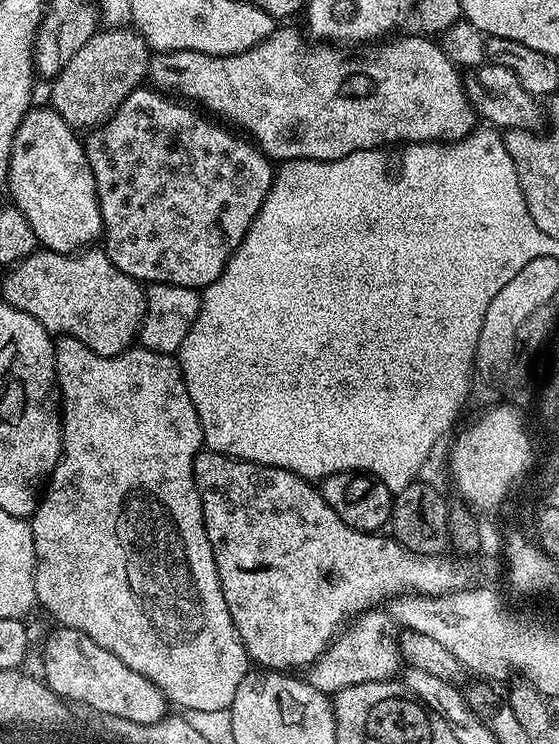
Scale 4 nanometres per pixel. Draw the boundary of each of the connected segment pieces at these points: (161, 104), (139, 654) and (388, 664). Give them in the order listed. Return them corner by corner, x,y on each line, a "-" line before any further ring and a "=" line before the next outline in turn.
138,87
103,124
87,133
88,140
86,136
83,145
94,174
96,197
104,223
102,250
110,262
114,262
122,274
148,286
173,284
203,290
220,277
256,219
272,185
274,164
255,144
187,107
191,108
151,87
=
56,336
54,343
56,382
58,396
62,401
62,451
60,460
47,481
46,491
40,503
36,505
36,513
30,518
36,551
36,604
44,607
57,620
57,625
86,634
94,642
98,642
98,646
122,658
122,662
126,662
130,670
138,670
138,674
154,682
154,686
158,686
158,690
164,693
171,703
173,700
180,707
177,709
231,709
234,694
238,694
238,686
250,670
250,657
244,649
236,623
230,618
212,547
206,534
204,511
194,478
194,458
202,450
204,431
200,429
200,419
186,390
180,365
169,353
151,352
143,346
133,346
117,356
103,356
90,350
90,346
78,342
78,338
73,336
=
380,610
359,613
354,620
356,624
350,625
345,632
343,629
329,643
323,659
307,669
308,683
320,692
335,694
346,686
389,679
396,668
396,662
398,663
398,650
393,640
391,642
384,633
384,620
386,621
385,613

